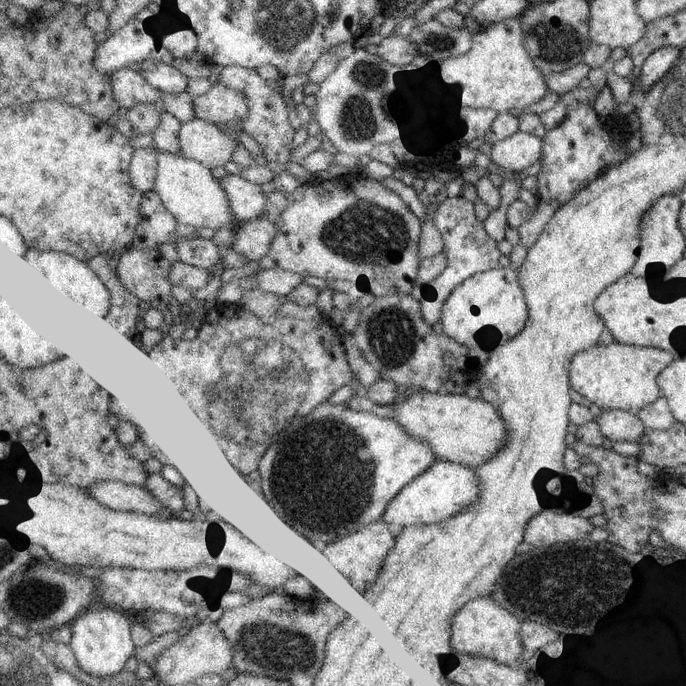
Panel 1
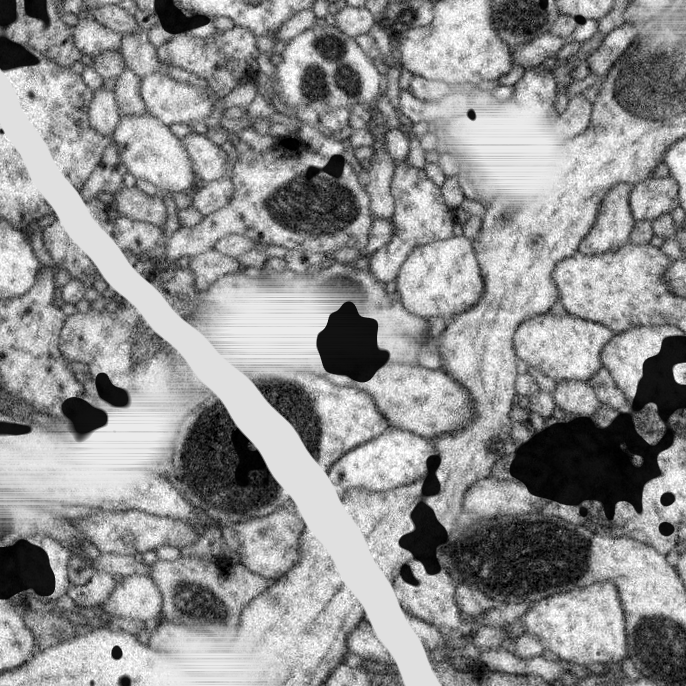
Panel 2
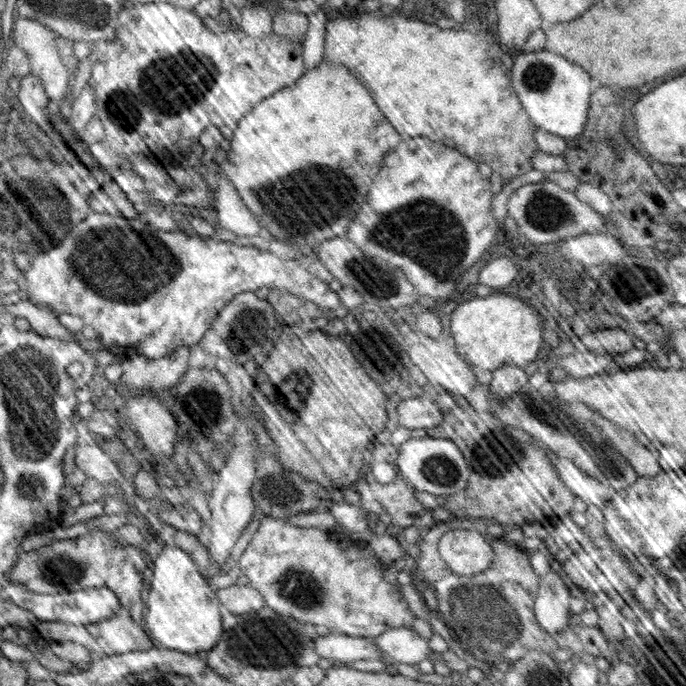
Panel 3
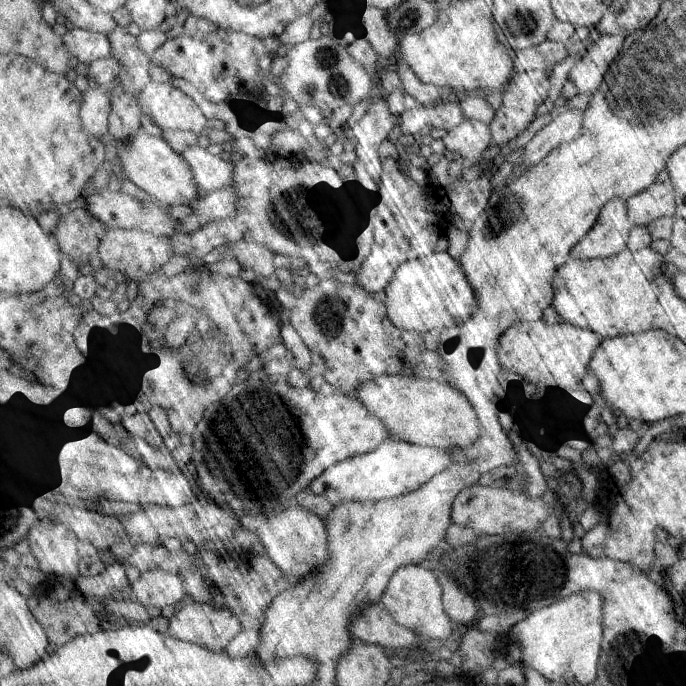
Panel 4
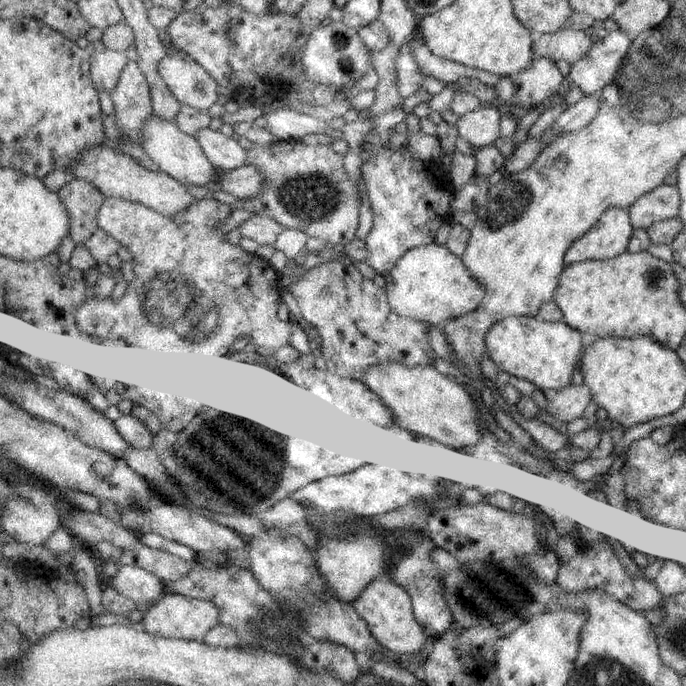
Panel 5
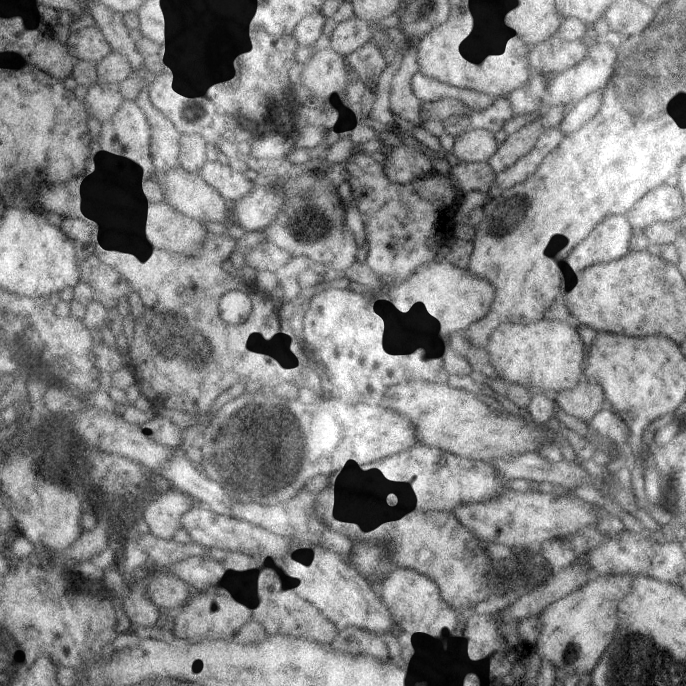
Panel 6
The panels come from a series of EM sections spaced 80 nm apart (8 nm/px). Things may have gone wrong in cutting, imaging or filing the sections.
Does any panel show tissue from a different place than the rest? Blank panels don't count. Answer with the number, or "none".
3

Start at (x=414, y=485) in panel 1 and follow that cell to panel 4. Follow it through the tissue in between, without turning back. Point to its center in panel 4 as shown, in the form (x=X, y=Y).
(x=397, y=468)

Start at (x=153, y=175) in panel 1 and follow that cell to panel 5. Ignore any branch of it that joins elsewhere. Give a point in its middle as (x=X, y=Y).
(x=107, y=66)

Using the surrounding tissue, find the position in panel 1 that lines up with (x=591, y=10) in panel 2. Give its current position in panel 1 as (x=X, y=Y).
(x=625, y=38)

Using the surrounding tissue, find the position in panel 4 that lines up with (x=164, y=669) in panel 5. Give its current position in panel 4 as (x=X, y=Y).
(x=194, y=674)

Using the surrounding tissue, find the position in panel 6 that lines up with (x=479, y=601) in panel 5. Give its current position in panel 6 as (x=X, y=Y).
(x=506, y=583)

